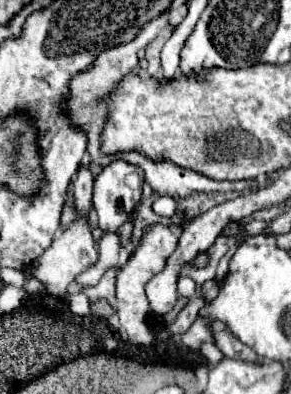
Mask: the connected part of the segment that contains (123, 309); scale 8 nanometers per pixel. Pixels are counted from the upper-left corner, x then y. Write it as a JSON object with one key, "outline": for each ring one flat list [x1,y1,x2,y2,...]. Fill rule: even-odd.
{"outline":[[151,225,143,235,141,245,135,249,135,253,129,257,129,261,117,273,117,313,119,313,121,325,127,329,129,339,135,345,149,345,149,343,153,343,153,338,158,339,158,336,149,331,149,327,145,323,147,313,149,313,145,285,155,273,159,273,165,267,165,261,175,251,175,247,177,247,177,235,173,229,169,229,165,225]]}

